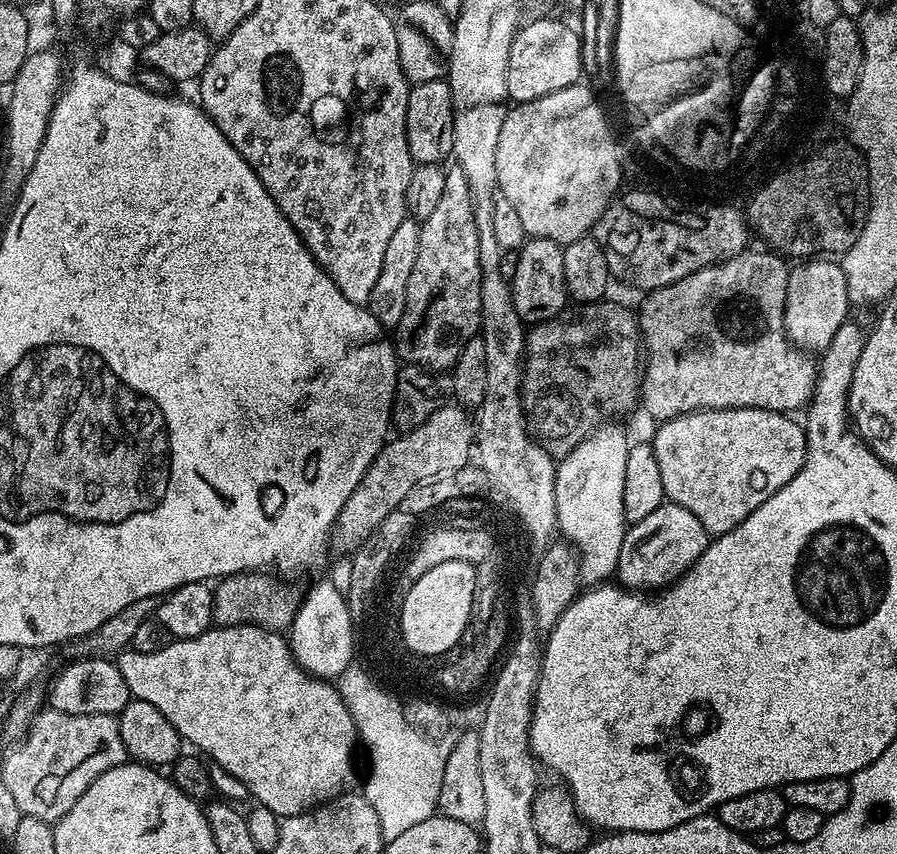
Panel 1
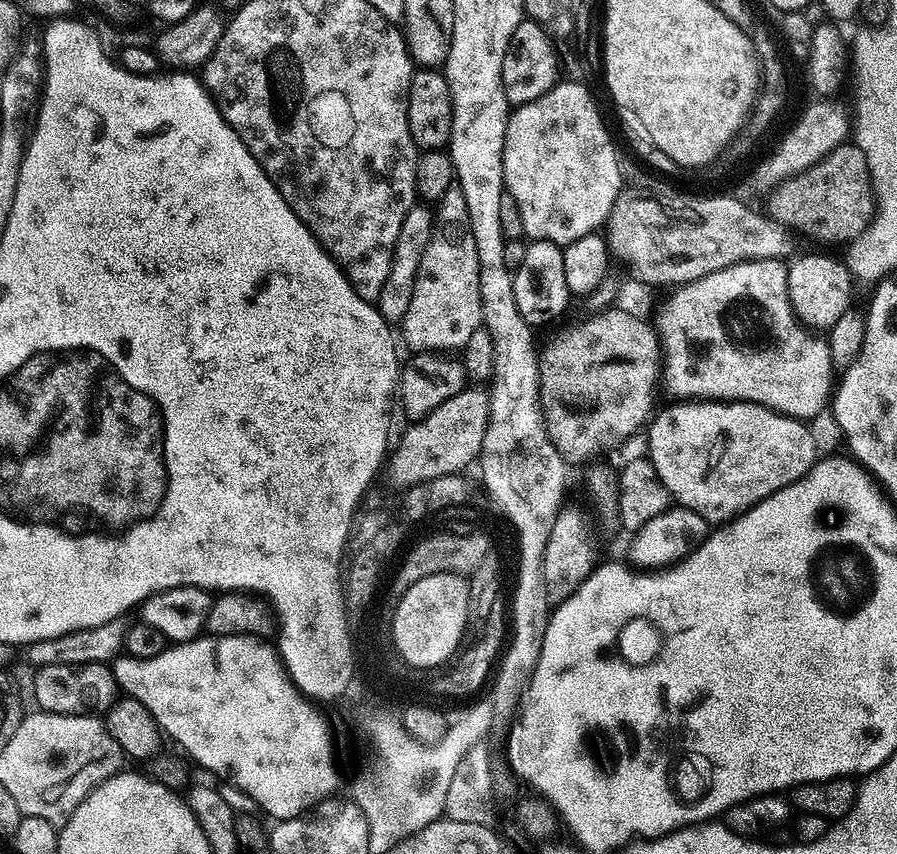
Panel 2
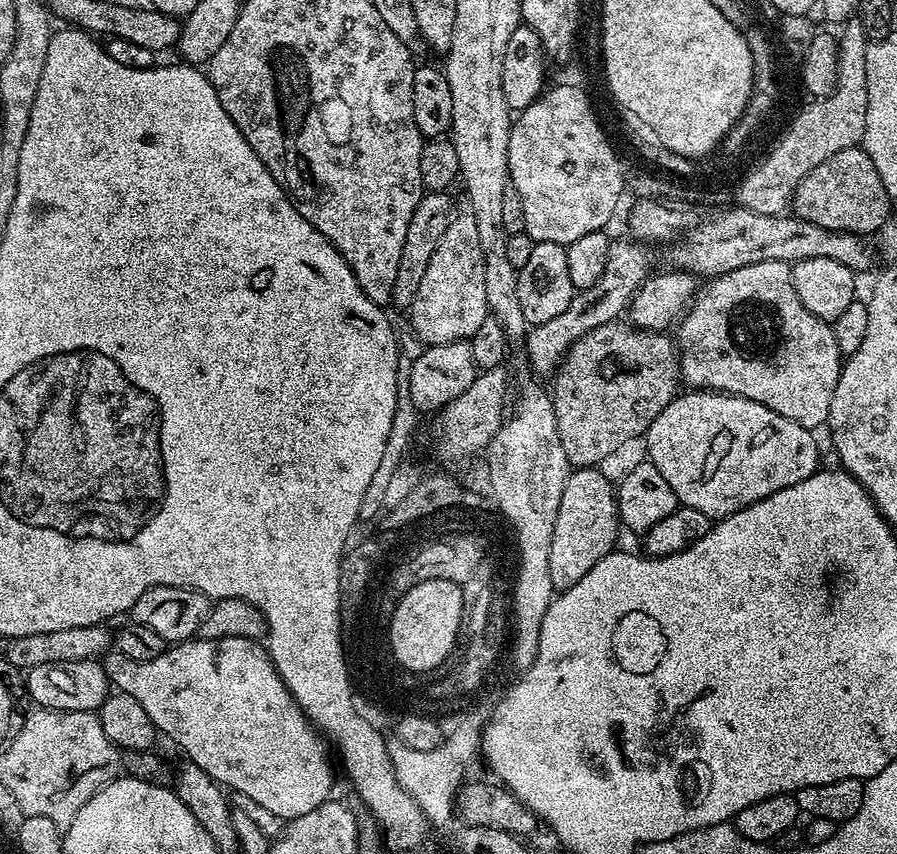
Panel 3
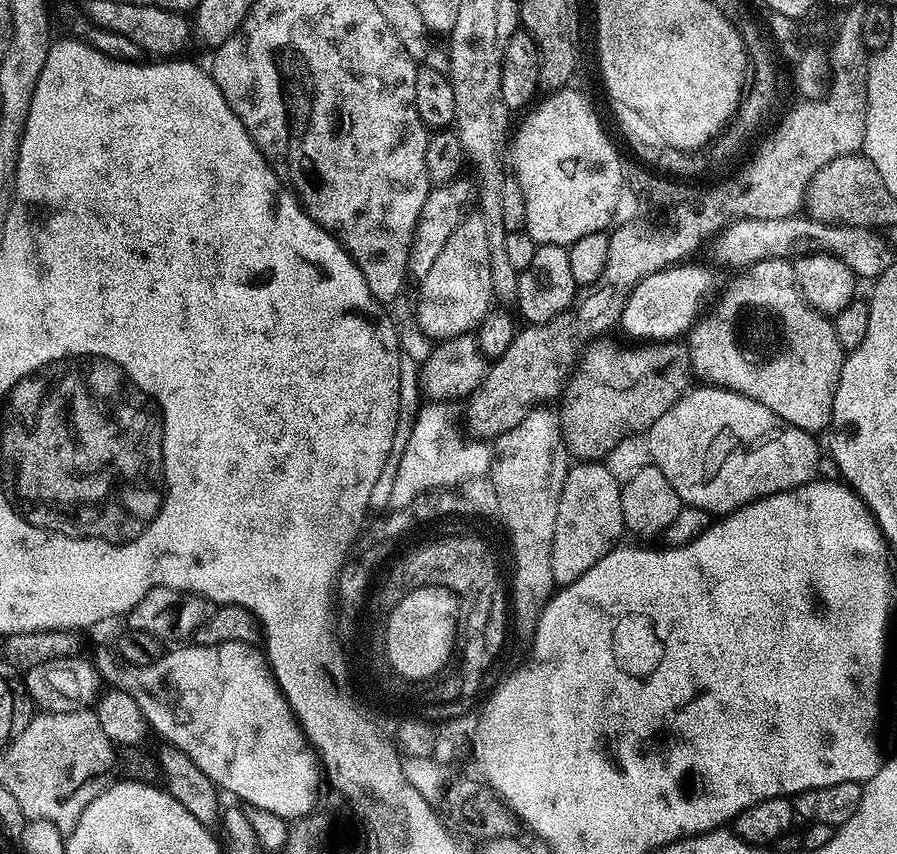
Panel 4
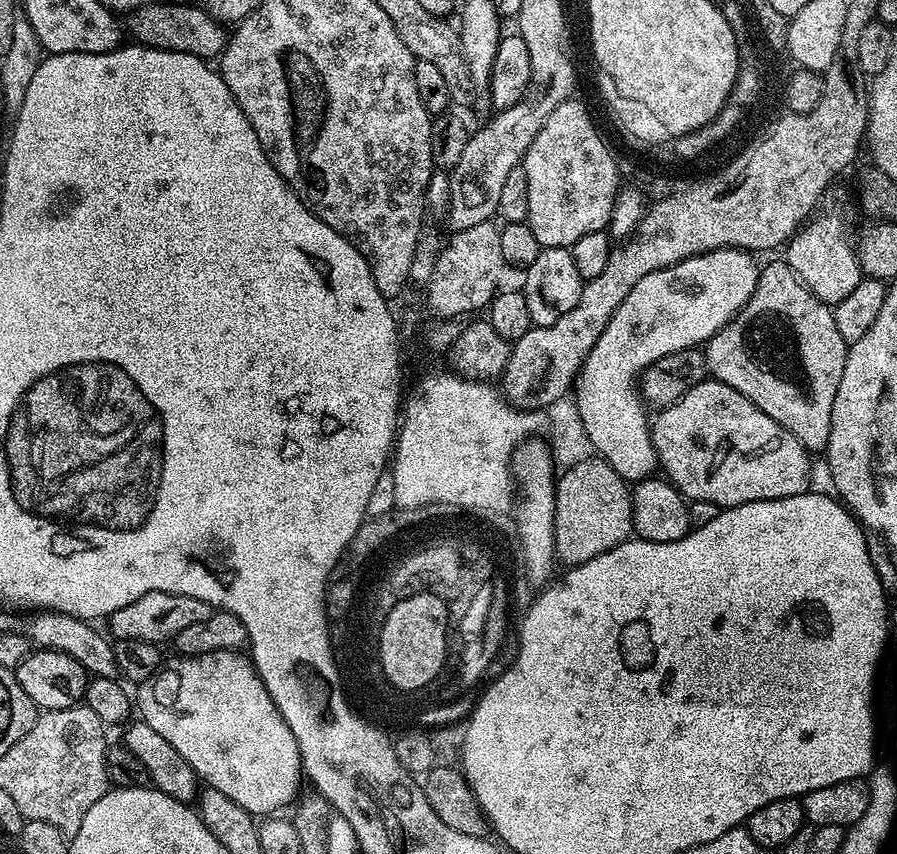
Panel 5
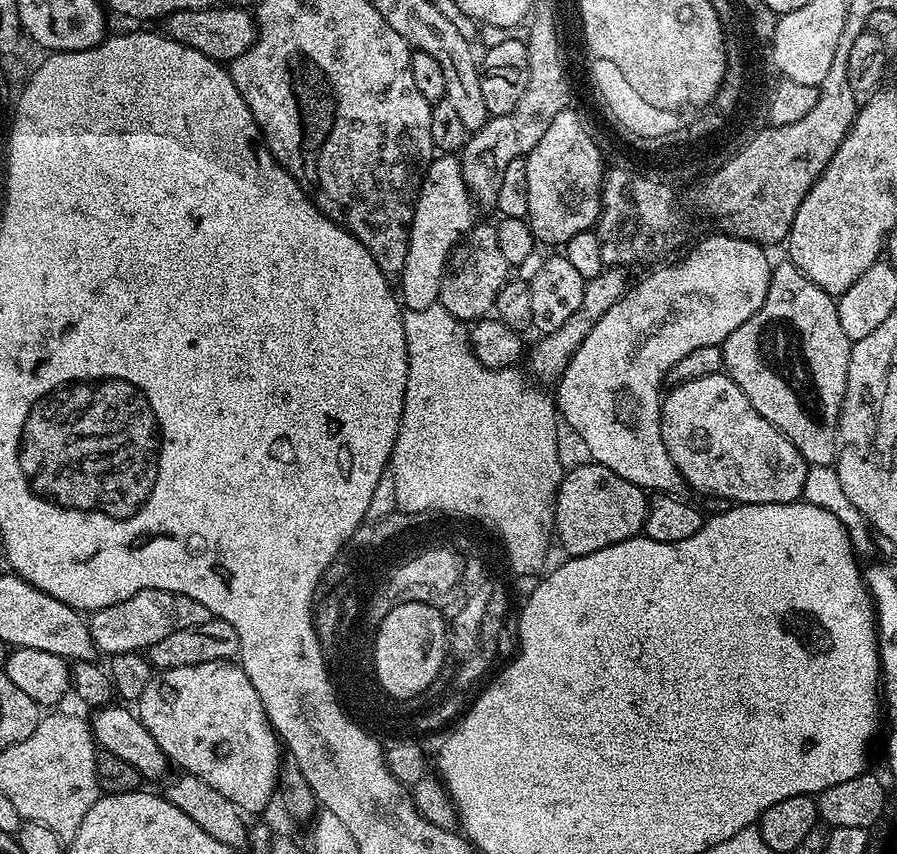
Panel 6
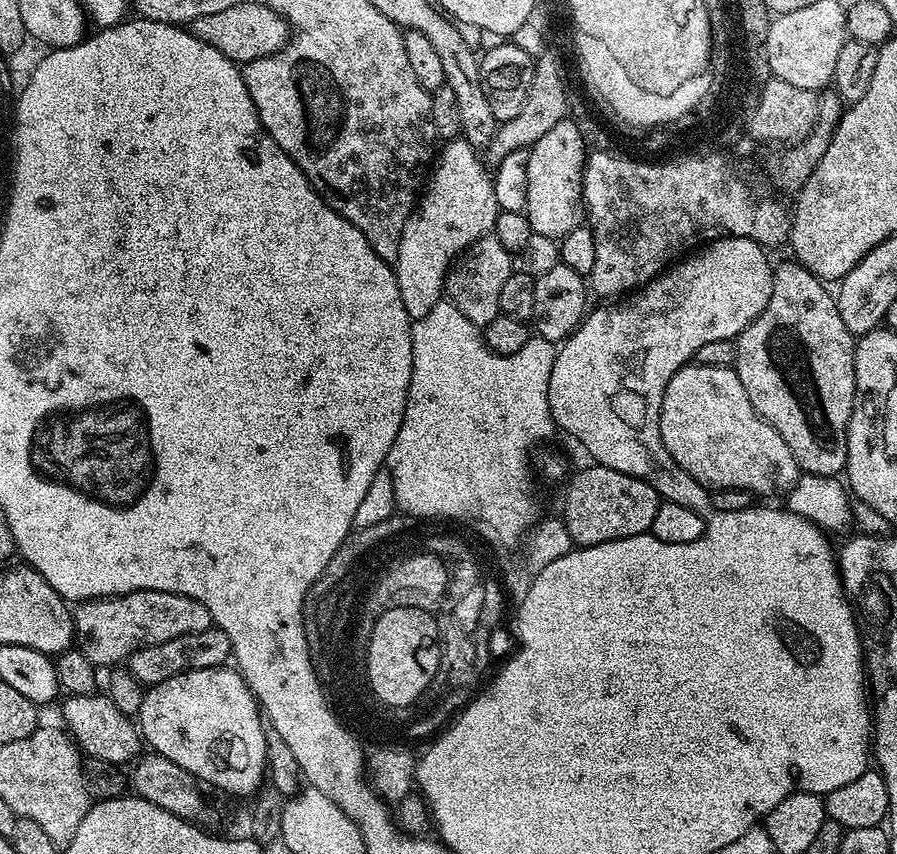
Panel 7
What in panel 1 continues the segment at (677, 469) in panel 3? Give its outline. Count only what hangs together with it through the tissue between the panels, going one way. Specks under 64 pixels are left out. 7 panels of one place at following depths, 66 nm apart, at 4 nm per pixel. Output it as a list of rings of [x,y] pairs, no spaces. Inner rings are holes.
[[[709,408],[702,412],[687,412],[678,418],[663,421],[657,427],[660,429],[657,430],[656,437],[651,437],[650,443],[654,450],[654,458],[658,458],[658,470],[662,474],[665,497],[671,503],[690,510],[690,514],[694,514],[694,518],[698,518],[698,522],[702,522],[709,537],[726,535],[730,530],[738,527],[746,517],[754,514],[754,510],[758,510],[758,506],[762,506],[762,502],[766,502],[774,494],[778,494],[778,490],[782,490],[782,486],[786,486],[786,482],[793,480],[798,474],[798,470],[804,465],[804,456],[808,453],[808,438],[804,435],[803,427],[799,423],[795,424],[792,419],[791,415],[771,412],[765,408]]]

